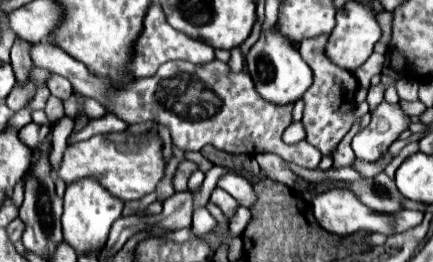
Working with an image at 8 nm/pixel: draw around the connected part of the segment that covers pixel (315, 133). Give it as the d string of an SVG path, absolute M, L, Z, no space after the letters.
M318 36L312 40L304 40L300 44L300 56L314 72L314 84L306 90L306 94L302 98L304 100L302 124L306 128L306 140L310 144L314 144L324 156L332 154L336 150L338 142L344 138L344 134L352 128L352 124L354 124L352 112L356 110L354 92L358 90L356 76L352 72L344 72L342 68L336 68L336 64L332 64L328 60L328 56L324 56L326 40L328 40L328 36Z

